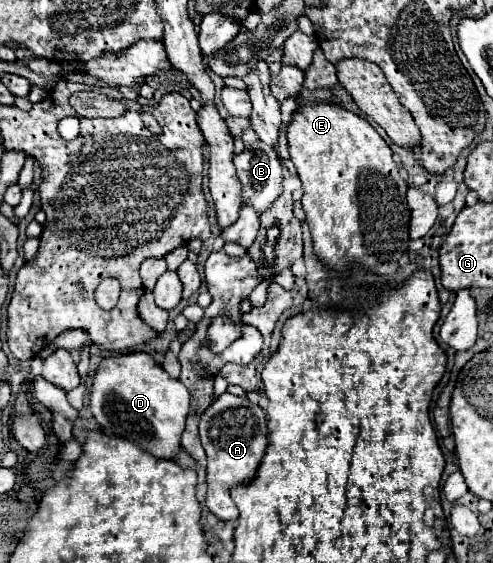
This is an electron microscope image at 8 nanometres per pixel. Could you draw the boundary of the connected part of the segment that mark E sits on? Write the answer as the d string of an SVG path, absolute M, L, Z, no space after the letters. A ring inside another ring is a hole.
M298 102L292 120L286 126L286 138L290 158L298 168L298 176L304 186L302 206L306 212L306 224L312 230L314 252L322 264L344 270L352 262L370 266L376 274L394 276L398 272L400 256L408 250L408 222L410 210L406 204L408 184L400 174L400 168L392 160L392 150L384 138L362 116L340 108L332 102Z

